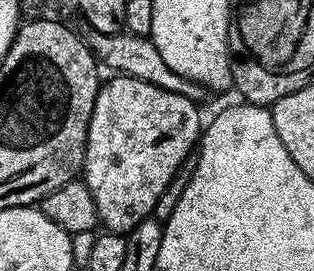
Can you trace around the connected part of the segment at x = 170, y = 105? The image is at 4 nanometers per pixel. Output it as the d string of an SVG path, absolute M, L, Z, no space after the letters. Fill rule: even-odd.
M113 74L110 77L102 83L95 98L95 110L87 130L83 179L95 198L100 227L105 232L127 234L139 226L139 222L150 219L153 207L159 202L159 194L163 194L173 177L182 171L181 163L192 148L194 151L203 131L203 119L197 113L198 105L183 94L163 90L134 76Z

